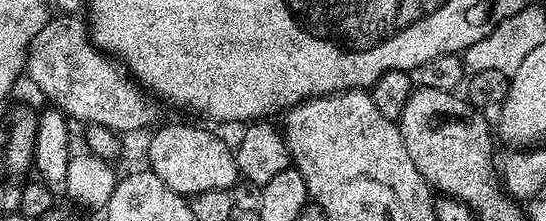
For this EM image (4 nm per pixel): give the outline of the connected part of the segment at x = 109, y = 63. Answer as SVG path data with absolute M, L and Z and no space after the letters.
M47 21L30 43L25 74L28 79L30 75L31 81L51 99L49 102L55 108L75 122L104 126L124 135L138 131L148 123L159 122L159 104L147 98L111 56L91 43L83 24L81 27L78 23Z

